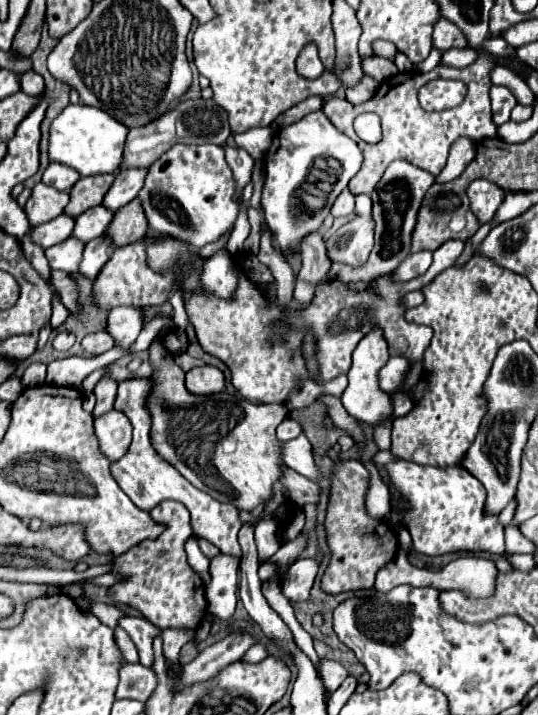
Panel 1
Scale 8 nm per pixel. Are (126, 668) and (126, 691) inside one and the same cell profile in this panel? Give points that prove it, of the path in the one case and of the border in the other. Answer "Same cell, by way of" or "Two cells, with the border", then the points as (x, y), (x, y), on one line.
Same cell, by way of (125, 680)

